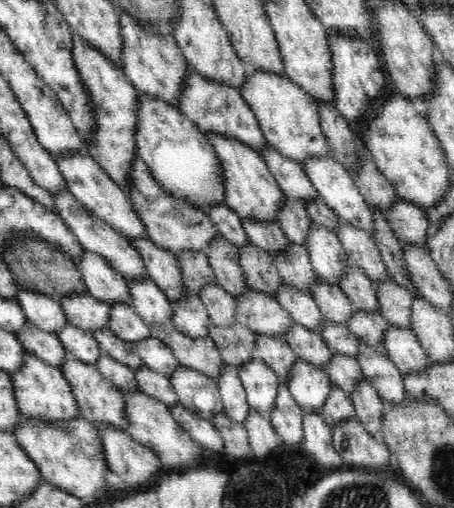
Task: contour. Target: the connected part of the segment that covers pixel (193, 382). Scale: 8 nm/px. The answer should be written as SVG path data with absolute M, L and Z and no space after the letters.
M179 365L179 369L170 375L169 380L172 383L174 392L178 395L179 402L193 410L196 415L199 415L200 412L196 406L194 406L194 395L195 393L198 393L200 389L206 389L208 392L214 394L216 398L213 409L214 413L224 412L219 388L215 379L212 379L199 371Z

